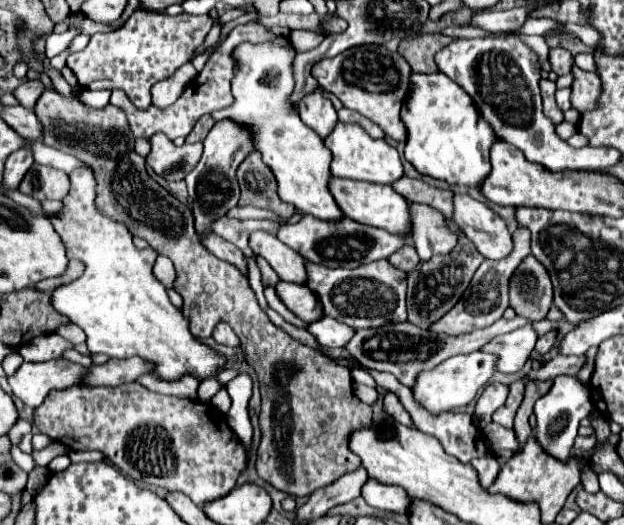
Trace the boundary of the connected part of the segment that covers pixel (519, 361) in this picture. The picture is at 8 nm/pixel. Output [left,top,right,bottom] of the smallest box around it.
[482,325,538,373]

